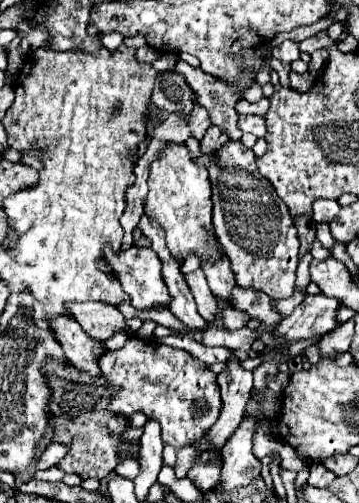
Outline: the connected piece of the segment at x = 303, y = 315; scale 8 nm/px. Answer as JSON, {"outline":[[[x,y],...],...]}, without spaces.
{"outline":[[[324,293],[306,295],[306,299],[274,329],[274,333],[290,341],[324,335],[336,327],[338,305],[338,299],[326,297]]]}

